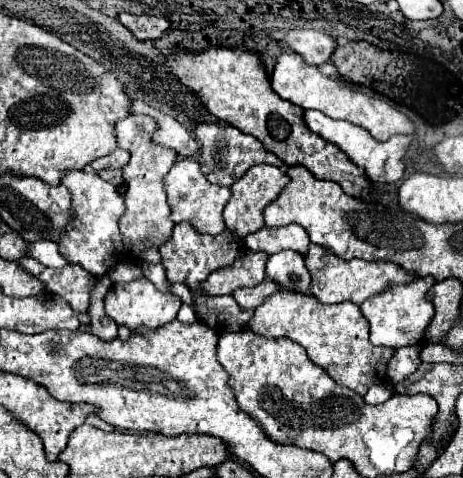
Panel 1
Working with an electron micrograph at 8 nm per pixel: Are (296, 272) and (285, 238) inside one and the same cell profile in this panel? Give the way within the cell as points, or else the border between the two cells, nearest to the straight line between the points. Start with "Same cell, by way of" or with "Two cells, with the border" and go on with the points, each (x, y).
Two cells, with the border (269, 255), (276, 254), (276, 252), (281, 252), (282, 250), (290, 249), (299, 252), (303, 257), (305, 257)

